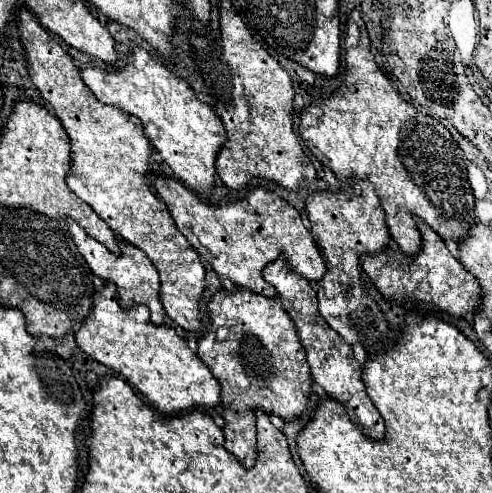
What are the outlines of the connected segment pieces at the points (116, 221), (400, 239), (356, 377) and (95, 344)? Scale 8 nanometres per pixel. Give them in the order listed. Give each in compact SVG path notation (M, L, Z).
M26 9L20 11L18 27L32 81L38 85L42 97L54 107L56 117L64 125L72 143L72 171L68 175L70 189L124 241L148 255L160 273L160 301L168 317L184 331L198 331L202 327L200 299L206 289L206 269L200 255L174 227L164 201L158 199L148 185L154 147L142 133L140 119L100 103L82 81L80 69L74 65L70 55Z
M352 11L348 17L344 47L346 75L340 91L336 91L328 99L318 99L302 113L300 135L302 139L306 139L306 147L322 165L326 165L336 175L338 181L358 179L370 181L376 187L378 197L382 199L382 207L386 207L390 235L404 255L416 257L422 251L422 235L418 231L414 215L420 217L426 225L430 225L442 239L452 239L456 243L464 241L468 237L470 227L476 223L474 193L468 183L466 161L450 129L442 123L438 125L438 121L430 117L430 111L426 107L418 103L406 103L398 95L398 91L392 87L390 79L380 71L380 67L374 61L374 55L370 53L368 31L358 11Z
M282 257L264 269L264 279L276 287L282 307L288 311L288 315L292 317L292 321L298 329L300 343L304 343L314 381L328 393L328 397L332 397L344 405L348 417L362 427L362 431L368 439L380 441L386 433L384 419L376 411L376 407L372 405L372 401L366 393L366 387L362 381L362 369L360 369L358 361L354 359L352 347L348 343L342 343L342 337L334 329L326 327L326 321L318 313L318 299L316 299L316 291L312 289L312 285L302 275L298 277L298 273L290 271L286 259L282 259Z
M106 283L102 293L94 295L94 309L78 329L76 341L84 353L96 357L134 385L160 413L178 415L190 409L212 409L220 405L220 383L206 363L190 351L172 327L150 323L146 305L122 309L114 283Z

